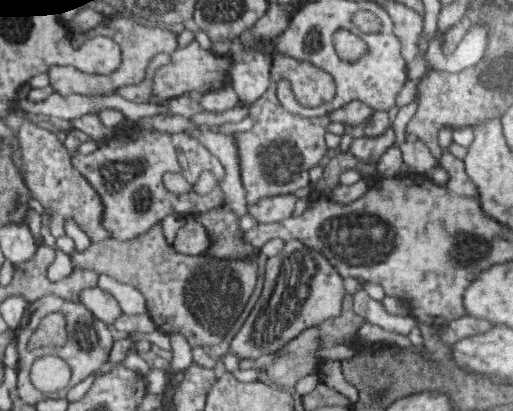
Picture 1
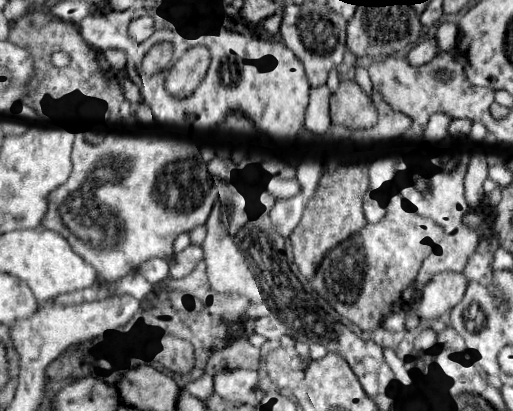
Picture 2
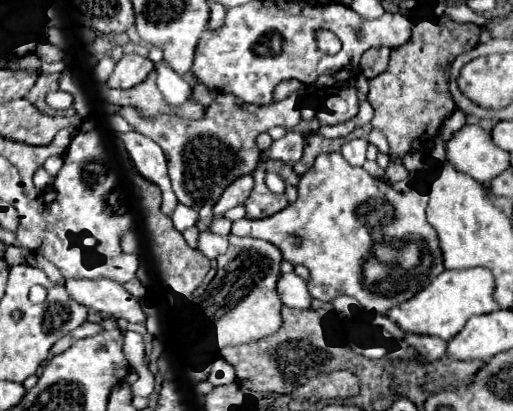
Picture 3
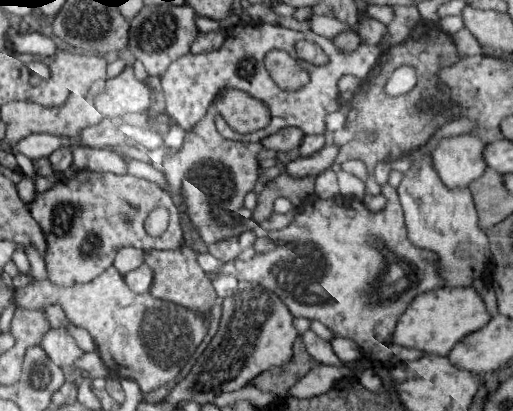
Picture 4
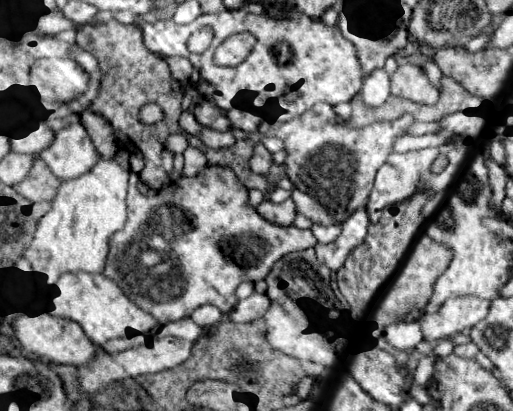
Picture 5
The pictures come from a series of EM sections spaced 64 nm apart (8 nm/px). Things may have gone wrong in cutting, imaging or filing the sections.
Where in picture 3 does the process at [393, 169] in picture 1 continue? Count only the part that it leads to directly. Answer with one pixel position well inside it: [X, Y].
[355, 150]

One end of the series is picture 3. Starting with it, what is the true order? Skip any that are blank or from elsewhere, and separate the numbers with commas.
3, 5, 2, 4, 1

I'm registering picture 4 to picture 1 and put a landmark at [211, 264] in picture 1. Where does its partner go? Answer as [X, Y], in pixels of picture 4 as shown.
[164, 304]

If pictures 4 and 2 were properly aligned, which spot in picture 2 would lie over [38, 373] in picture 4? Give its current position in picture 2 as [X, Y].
[474, 312]

